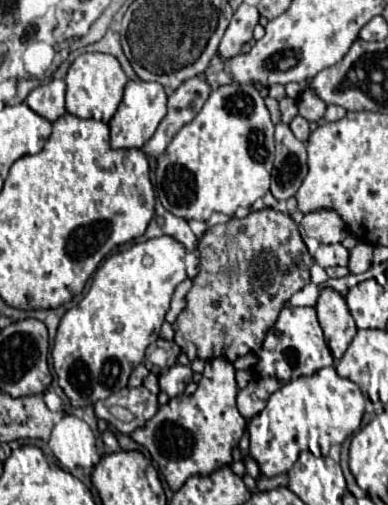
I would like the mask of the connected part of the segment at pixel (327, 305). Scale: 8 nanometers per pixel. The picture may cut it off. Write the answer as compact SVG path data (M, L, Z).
M324 287L320 289L316 311L330 351L334 359L340 359L358 331L348 311L348 305L340 293L336 293L330 287Z

